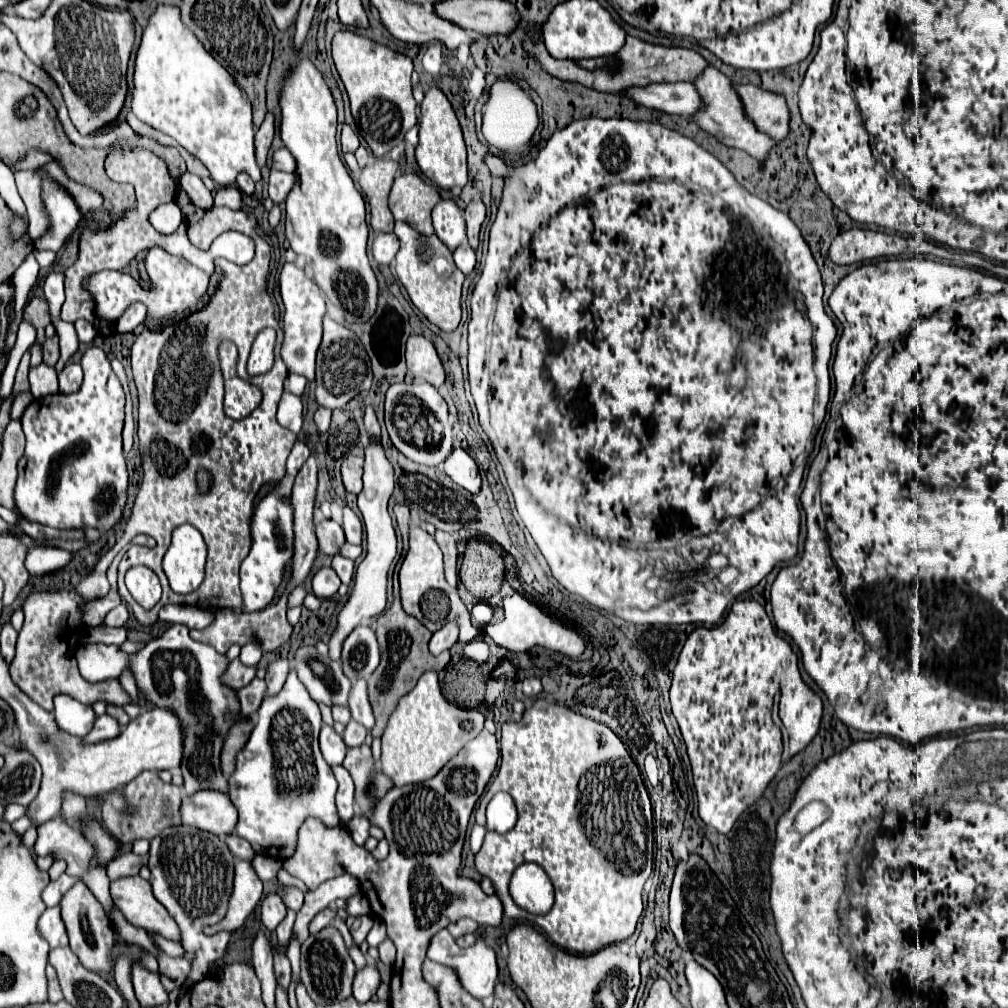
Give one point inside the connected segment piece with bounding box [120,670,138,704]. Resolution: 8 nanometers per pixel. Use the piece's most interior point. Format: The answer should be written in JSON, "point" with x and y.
{"point":[128,682]}

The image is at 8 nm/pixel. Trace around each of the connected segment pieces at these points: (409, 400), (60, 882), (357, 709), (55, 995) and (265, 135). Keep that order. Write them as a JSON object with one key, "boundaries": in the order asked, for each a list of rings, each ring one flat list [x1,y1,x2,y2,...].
{"boundaries":[[[428,382,392,384,386,392,386,428,392,444,410,460,426,466,438,466,452,448,452,426,448,422,446,402]],[[60,876,56,880,50,880,50,884,44,888,44,894,42,894,42,900,48,904,48,906,58,906,60,898,64,896,64,892,74,886,80,878,72,878,72,876]],[[364,678,352,682,352,690,350,690,350,698,348,698,348,708,350,708,354,720,364,724,366,728,374,726,374,714,372,714,370,702,368,702,366,680]],[[50,964,46,968,46,974,48,974,48,994,50,994,50,1002,60,1002,64,996,62,996,58,978,56,978,56,970]],[[266,114,266,120,262,122,262,126,258,128,258,132,254,136,256,162,258,162,260,168,264,168,264,164,266,164,266,156,268,156,272,138,274,138,274,116,272,114]]]}

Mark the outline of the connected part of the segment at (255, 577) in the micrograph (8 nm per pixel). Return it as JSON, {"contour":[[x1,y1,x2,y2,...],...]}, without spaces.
{"contour":[[280,482,254,510,254,516,252,516,252,550,240,568,240,574,242,574,242,608,238,612,242,612,242,614,262,610,272,602,276,588,282,582,282,572,290,564,292,542,294,542,294,536,292,536,294,508,292,508,292,504,286,504,282,500,282,498,290,496,290,488,292,488,292,482,290,482,290,486]]}

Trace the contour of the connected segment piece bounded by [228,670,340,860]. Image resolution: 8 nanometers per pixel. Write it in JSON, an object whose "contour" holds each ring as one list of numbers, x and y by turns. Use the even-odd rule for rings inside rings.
{"contour":[[290,670,284,688,276,696,262,700,258,722,242,752,236,754,236,770,228,780,228,796,238,808,234,832,246,838,256,854,268,854,278,860,290,858,296,846,296,834,310,816,328,828,340,826,334,804,338,782,318,748,320,726,318,704,310,698,296,672],[284,710,290,714,290,722,284,718]]}

